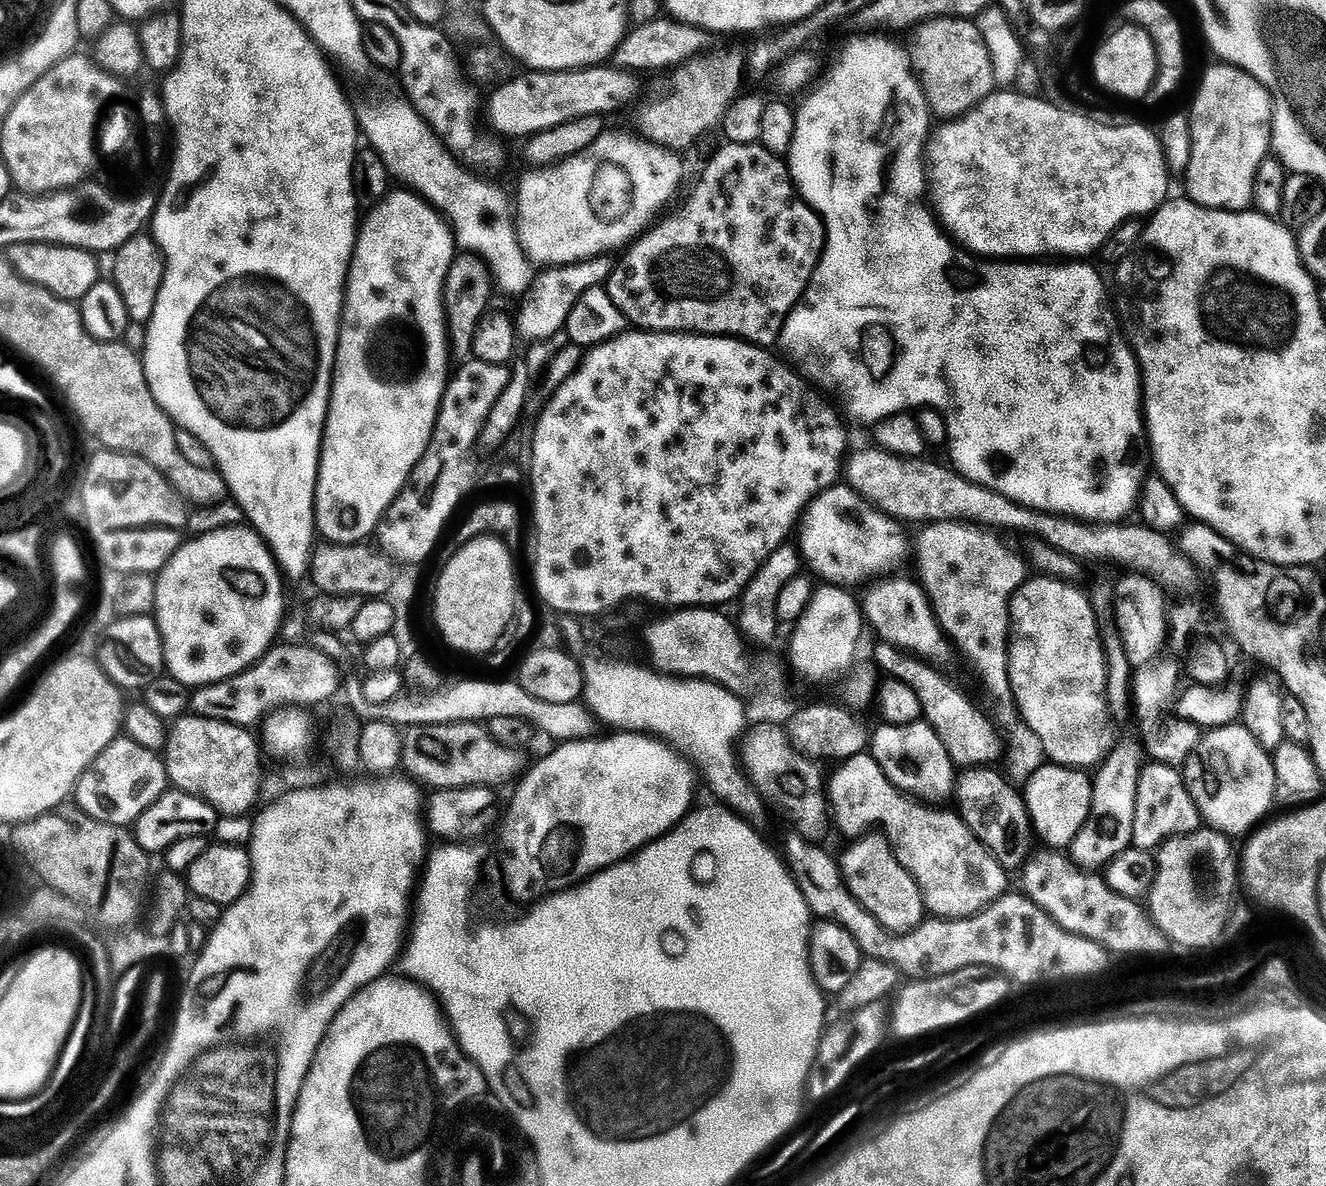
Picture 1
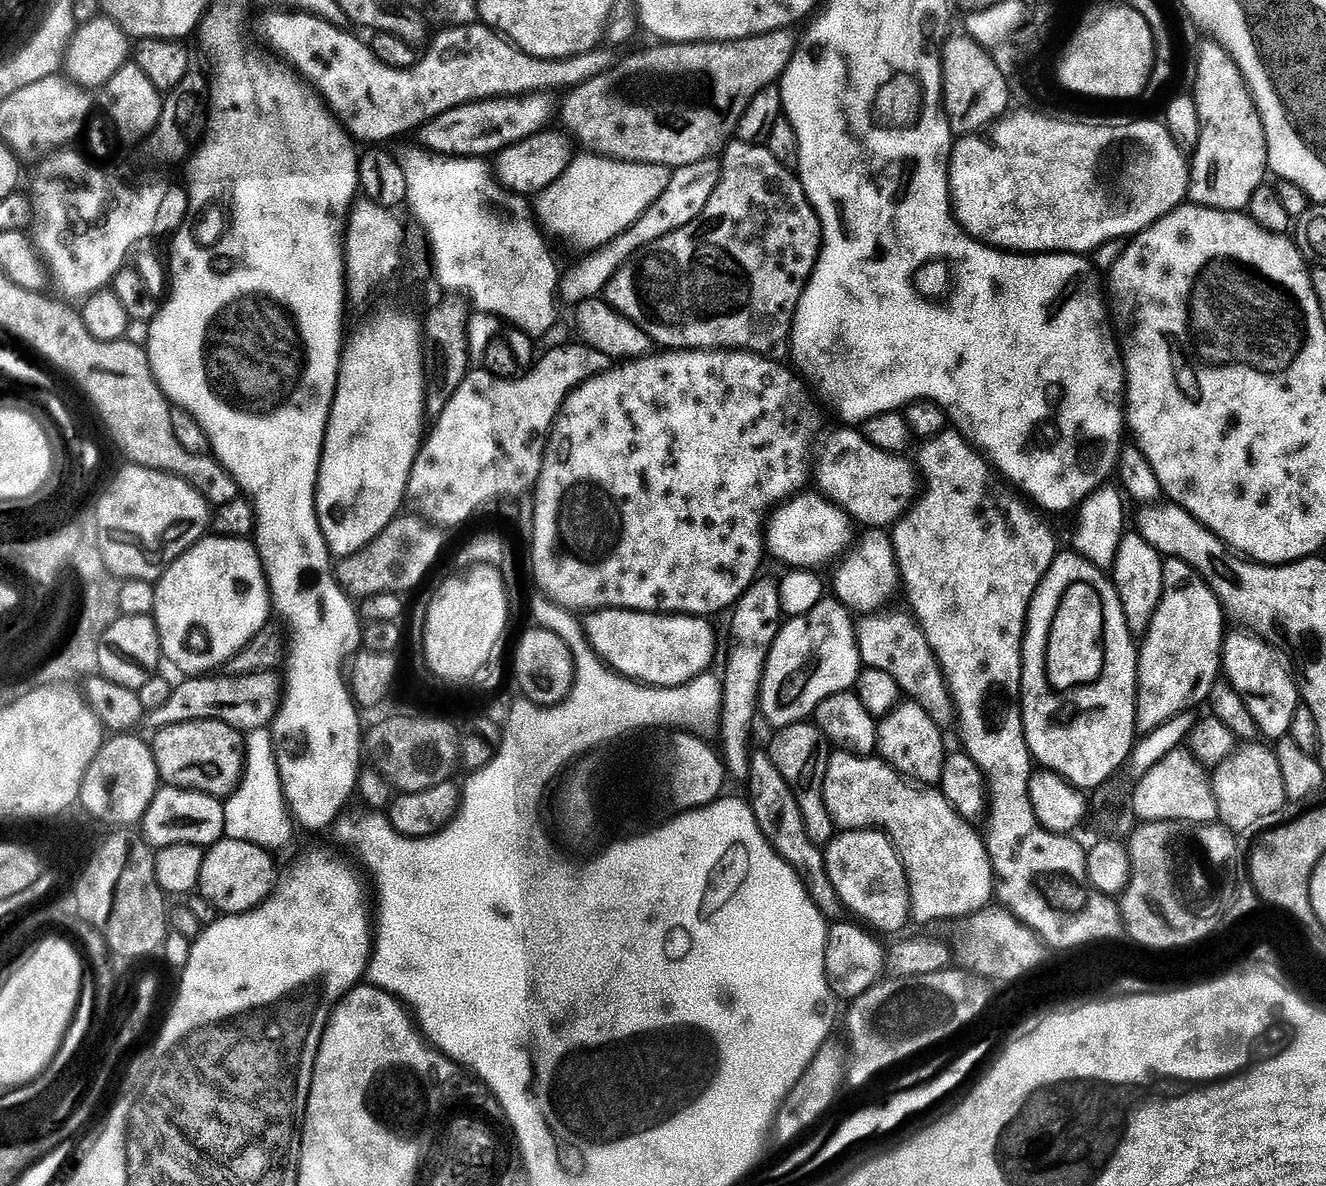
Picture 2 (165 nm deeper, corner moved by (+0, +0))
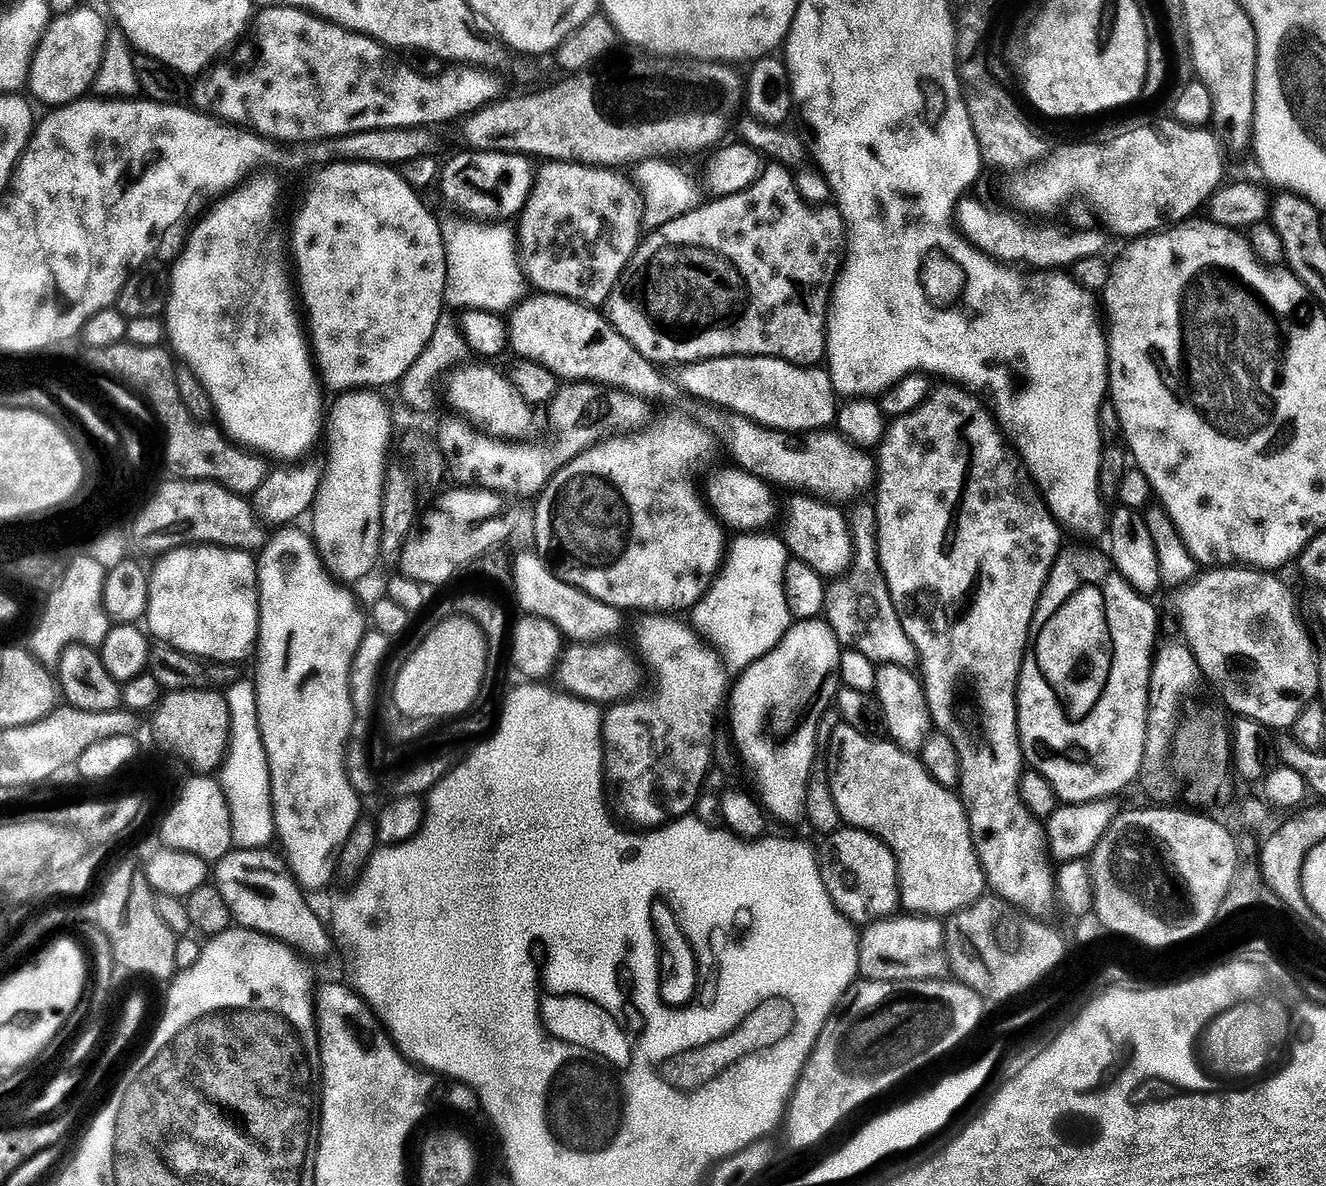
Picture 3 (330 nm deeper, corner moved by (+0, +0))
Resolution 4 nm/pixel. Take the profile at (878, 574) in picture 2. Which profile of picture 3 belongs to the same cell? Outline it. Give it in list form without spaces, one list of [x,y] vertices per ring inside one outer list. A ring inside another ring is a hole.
[[[807,494],[793,495],[788,504],[788,521],[782,539],[793,557],[825,578],[840,578],[852,566],[852,530],[839,507],[821,502]]]

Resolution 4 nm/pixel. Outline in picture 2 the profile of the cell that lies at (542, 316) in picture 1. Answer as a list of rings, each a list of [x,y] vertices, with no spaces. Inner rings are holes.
[[[709,157],[700,162],[675,169],[671,173],[669,184],[654,203],[645,210],[641,218],[632,227],[626,229],[620,236],[606,242],[600,248],[593,248],[584,257],[585,260],[576,265],[566,276],[559,281],[558,296],[570,306],[577,306],[587,300],[597,299],[607,289],[608,283],[614,278],[616,271],[632,259],[641,249],[665,237],[666,234],[675,233],[684,225],[697,219],[706,202],[717,189],[721,180],[723,163],[715,157]]]

